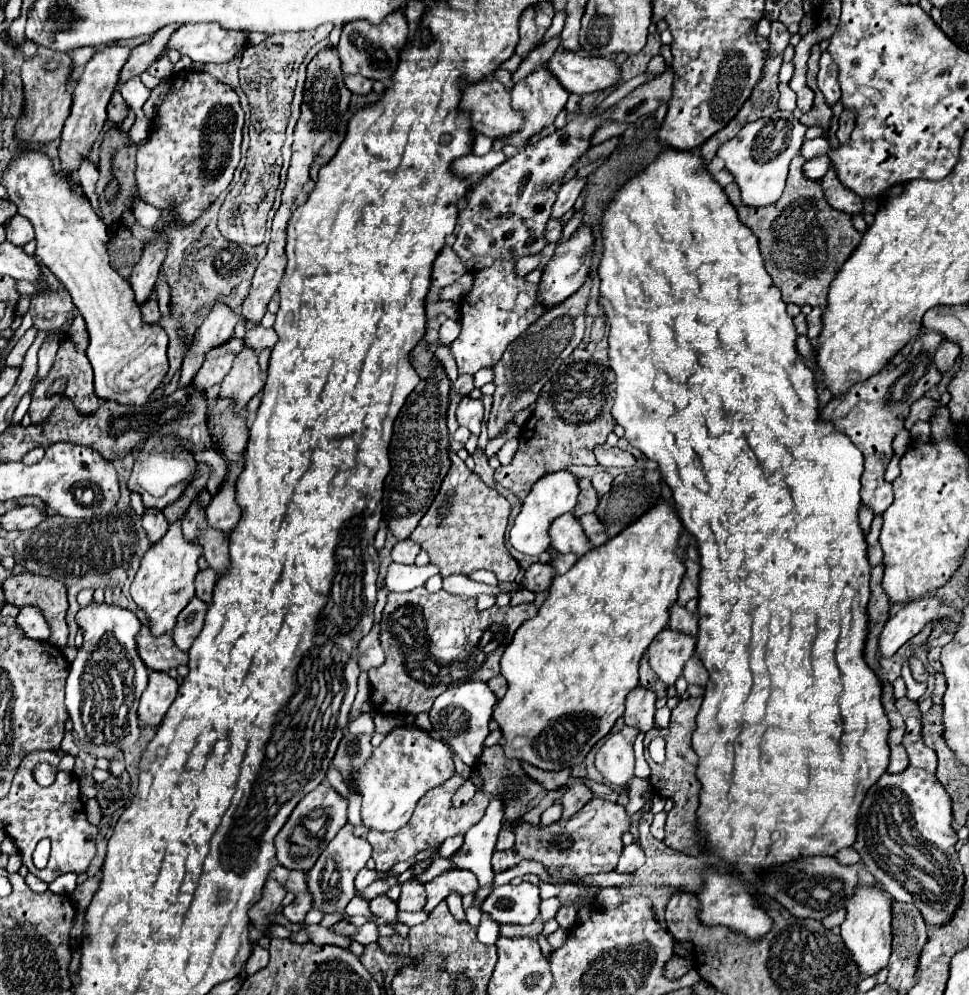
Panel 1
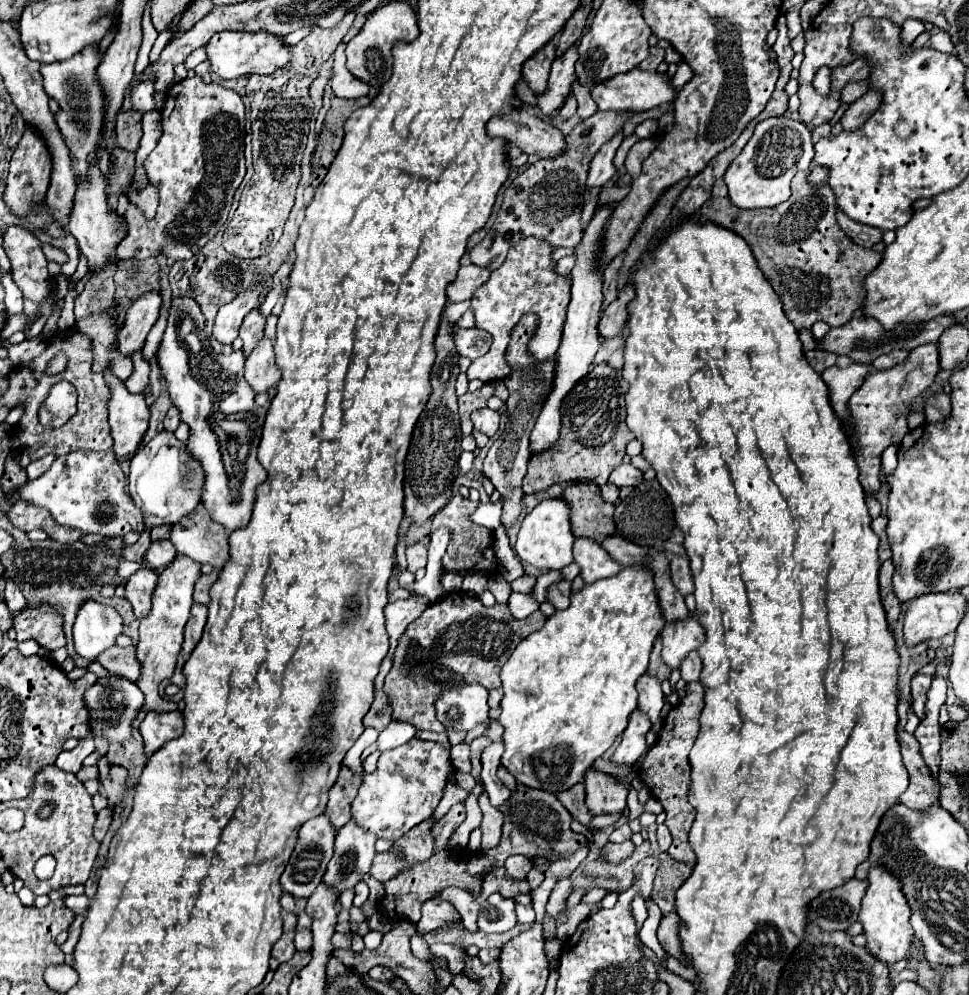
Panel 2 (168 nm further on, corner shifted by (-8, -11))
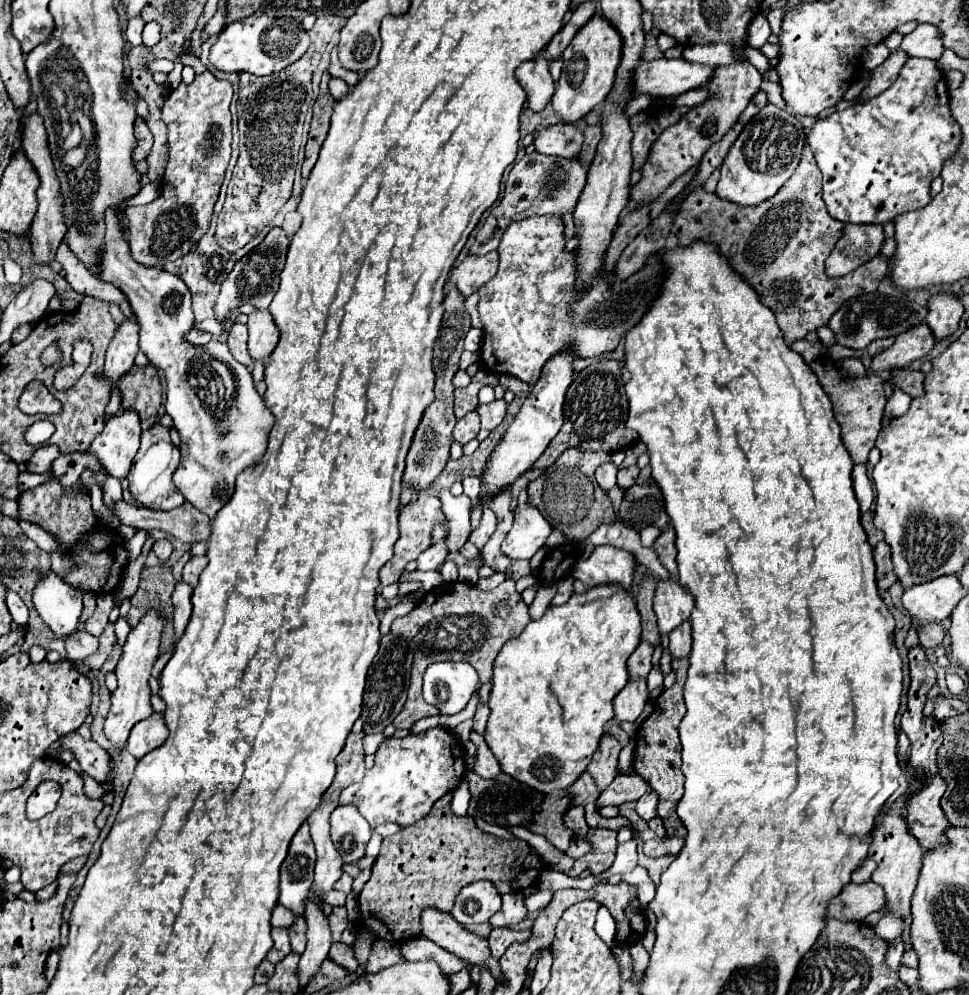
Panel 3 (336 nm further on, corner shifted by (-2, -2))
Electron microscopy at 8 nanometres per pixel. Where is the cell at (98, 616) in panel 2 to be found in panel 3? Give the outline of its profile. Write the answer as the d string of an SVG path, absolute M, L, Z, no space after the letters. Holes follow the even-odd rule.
M54 571L48 573L34 589L34 605L56 637L66 639L80 631L82 591L62 581Z

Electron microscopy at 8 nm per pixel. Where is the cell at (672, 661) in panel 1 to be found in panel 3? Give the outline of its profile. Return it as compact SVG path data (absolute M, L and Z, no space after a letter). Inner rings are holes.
M658 581L654 595L654 613L658 617L658 627L662 635L670 635L672 629L680 627L690 619L694 609L694 599L676 581Z

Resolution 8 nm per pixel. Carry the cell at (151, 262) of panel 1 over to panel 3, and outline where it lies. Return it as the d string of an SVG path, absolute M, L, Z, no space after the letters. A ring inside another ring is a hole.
M126 317L118 325L118 329L108 345L104 375L114 385L118 381L118 377L124 375L134 365L134 357L138 353L138 331L140 331L140 325L138 325L136 317Z

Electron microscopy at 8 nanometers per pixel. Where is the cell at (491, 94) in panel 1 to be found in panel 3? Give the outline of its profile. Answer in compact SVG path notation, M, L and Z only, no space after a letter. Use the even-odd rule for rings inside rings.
M544 125L534 131L534 147L542 155L578 157L584 135L578 125Z

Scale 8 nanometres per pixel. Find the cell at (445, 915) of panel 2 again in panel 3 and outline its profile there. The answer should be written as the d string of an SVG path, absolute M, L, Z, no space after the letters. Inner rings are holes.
M426 907L420 913L420 925L422 937L434 941L436 945L454 953L460 959L466 959L468 963L488 967L490 973L498 979L500 967L498 961L490 957L488 943L478 935L470 933L464 925L460 925L454 917L450 917L450 913L440 913L440 909L436 907Z

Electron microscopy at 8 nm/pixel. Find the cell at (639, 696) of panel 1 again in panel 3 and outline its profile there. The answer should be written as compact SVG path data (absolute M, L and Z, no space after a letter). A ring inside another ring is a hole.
M640 641L638 649L630 655L628 659L628 671L630 677L648 677L650 669L652 669L652 645L648 645L646 641Z

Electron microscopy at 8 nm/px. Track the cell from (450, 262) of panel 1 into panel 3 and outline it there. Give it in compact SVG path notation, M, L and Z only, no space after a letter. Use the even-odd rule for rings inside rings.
M490 251L482 257L468 255L460 265L452 267L450 281L460 289L464 297L472 295L480 285L490 281L498 269L498 253Z

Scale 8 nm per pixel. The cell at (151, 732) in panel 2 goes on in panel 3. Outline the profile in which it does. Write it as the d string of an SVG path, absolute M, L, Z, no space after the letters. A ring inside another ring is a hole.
M152 713L148 719L136 723L126 741L126 749L136 757L144 757L148 751L160 747L168 737L168 727L162 713Z

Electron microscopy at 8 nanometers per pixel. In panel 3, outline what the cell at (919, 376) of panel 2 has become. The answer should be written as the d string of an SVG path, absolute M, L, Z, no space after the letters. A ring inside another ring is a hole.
M922 323L922 325L914 327L914 329L908 329L906 333L900 333L896 337L896 343L890 349L878 353L872 359L870 369L874 373L878 373L878 371L892 371L896 367L904 369L912 361L924 357L934 347L934 343L936 343L936 339L934 339L930 327L926 323Z

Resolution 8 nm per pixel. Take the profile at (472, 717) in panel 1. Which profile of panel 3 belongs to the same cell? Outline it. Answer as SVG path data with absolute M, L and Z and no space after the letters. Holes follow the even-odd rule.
M440 661L424 673L424 699L436 705L442 715L460 713L478 687L478 673L468 663Z

